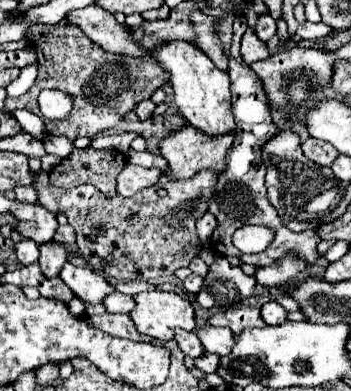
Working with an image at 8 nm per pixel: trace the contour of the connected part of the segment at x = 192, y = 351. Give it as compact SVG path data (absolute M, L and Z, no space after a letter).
M177 328L175 332L177 332L175 340L177 340L177 344L183 348L185 356L191 356L191 358L201 358L201 356L205 356L205 348L203 348L203 344L197 340L197 334L195 334L195 332L187 332L187 330L183 330L183 328Z

